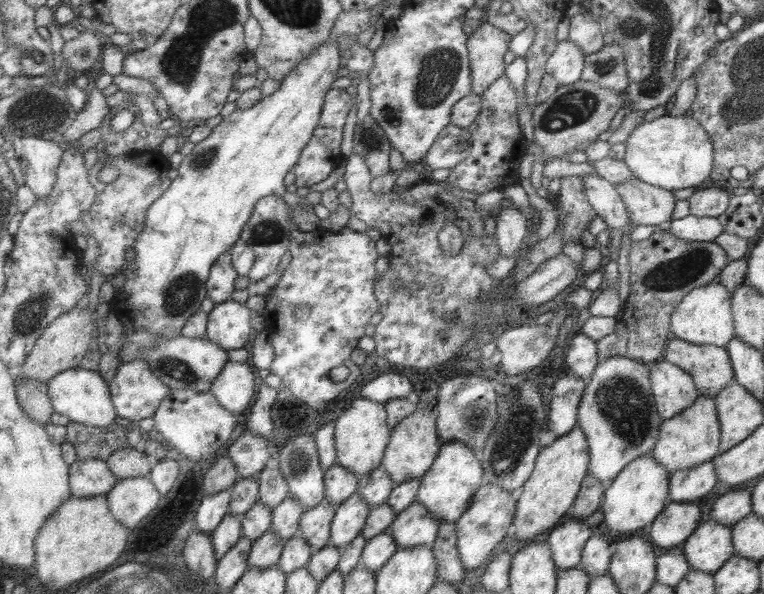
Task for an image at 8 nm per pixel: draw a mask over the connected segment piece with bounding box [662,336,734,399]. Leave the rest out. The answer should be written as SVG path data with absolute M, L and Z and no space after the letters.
M671 336L662 360L687 372L698 395L705 398L713 399L734 379L725 347L687 343Z

